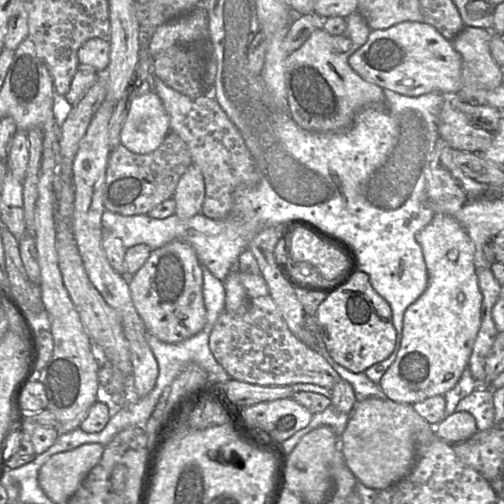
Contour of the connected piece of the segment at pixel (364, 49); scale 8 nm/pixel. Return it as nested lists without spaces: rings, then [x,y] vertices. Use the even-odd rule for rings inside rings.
[[[404,21],[383,30],[371,30],[367,41],[349,58],[349,66],[364,80],[405,96],[440,92],[456,96],[461,88],[461,55],[435,27]]]

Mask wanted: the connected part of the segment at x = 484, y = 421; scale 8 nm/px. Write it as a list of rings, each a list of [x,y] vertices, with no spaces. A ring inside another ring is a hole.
[[[476,388],[471,394],[463,398],[455,411],[470,413],[476,421],[478,431],[495,427],[493,393],[488,388]]]

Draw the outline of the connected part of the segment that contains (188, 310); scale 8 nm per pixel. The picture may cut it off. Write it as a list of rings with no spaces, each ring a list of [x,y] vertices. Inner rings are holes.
[[[181,241],[152,250],[144,265],[128,282],[134,307],[147,333],[160,341],[174,344],[198,334],[206,322],[203,276],[193,248]]]

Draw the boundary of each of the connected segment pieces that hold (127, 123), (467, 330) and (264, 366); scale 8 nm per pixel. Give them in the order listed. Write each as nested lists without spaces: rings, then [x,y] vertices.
[[[149,91],[132,99],[120,131],[120,143],[135,154],[155,151],[170,131],[169,116],[162,101]]]
[[[436,213],[432,221],[415,237],[423,252],[428,285],[425,292],[406,309],[396,359],[379,382],[379,387],[390,400],[410,405],[436,395],[444,395],[457,384],[468,366],[480,328],[482,306],[482,294],[473,259],[473,244],[461,224],[449,215]]]
[[[270,295],[251,299],[250,310],[242,316],[233,316],[223,311],[210,333],[209,349],[231,379],[249,384],[290,386],[304,383],[315,384],[331,391],[342,379],[317,351],[306,346],[290,332]]]

